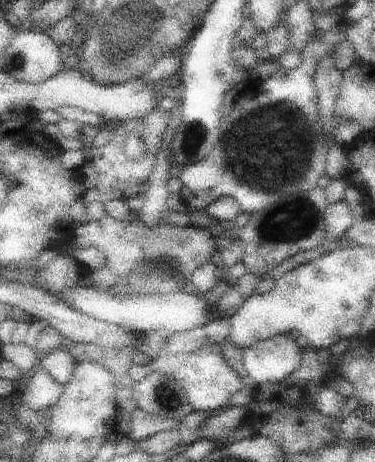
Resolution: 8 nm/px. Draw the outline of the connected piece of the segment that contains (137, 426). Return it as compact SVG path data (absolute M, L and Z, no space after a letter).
M134 409L130 413L130 429L128 429L126 435L134 443L140 443L144 439L150 439L156 433L162 433L162 431L170 431L170 429L178 431L178 425L180 425L180 421L162 419L162 417L156 417L156 415L148 415L140 409Z

